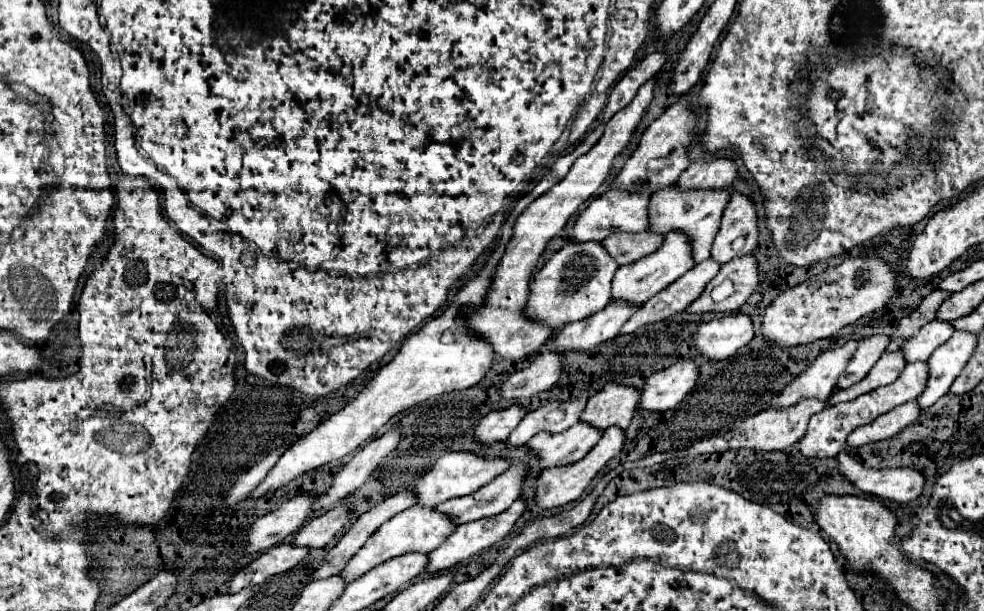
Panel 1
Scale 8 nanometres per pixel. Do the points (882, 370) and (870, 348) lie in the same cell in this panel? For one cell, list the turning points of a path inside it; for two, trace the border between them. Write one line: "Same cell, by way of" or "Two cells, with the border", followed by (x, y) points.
Two cells, with the border (840, 390), (848, 389), (855, 385), (855, 383), (862, 381), (869, 374), (873, 365), (887, 352)

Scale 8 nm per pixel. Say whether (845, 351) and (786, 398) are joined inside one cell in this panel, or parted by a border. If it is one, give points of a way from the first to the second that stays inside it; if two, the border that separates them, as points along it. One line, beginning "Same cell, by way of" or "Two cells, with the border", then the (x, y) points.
Same cell, by way of (816, 377)

